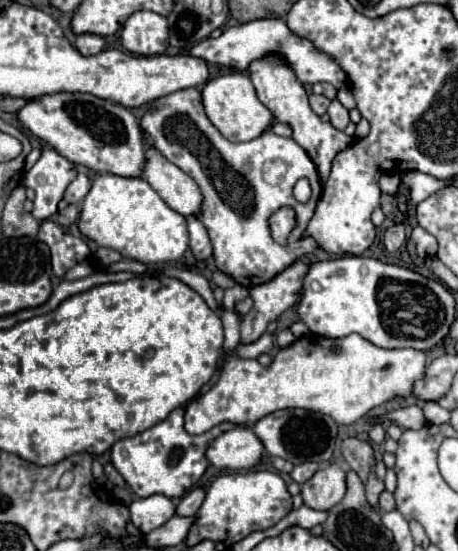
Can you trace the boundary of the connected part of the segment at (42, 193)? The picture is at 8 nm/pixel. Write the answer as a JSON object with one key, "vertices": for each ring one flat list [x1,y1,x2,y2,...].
{"vertices":[[44,149,42,157,32,169,26,171,23,184,36,191,32,215,38,221,50,219,58,211,58,203,64,197,66,187,78,175,76,165,70,163,54,149]]}

